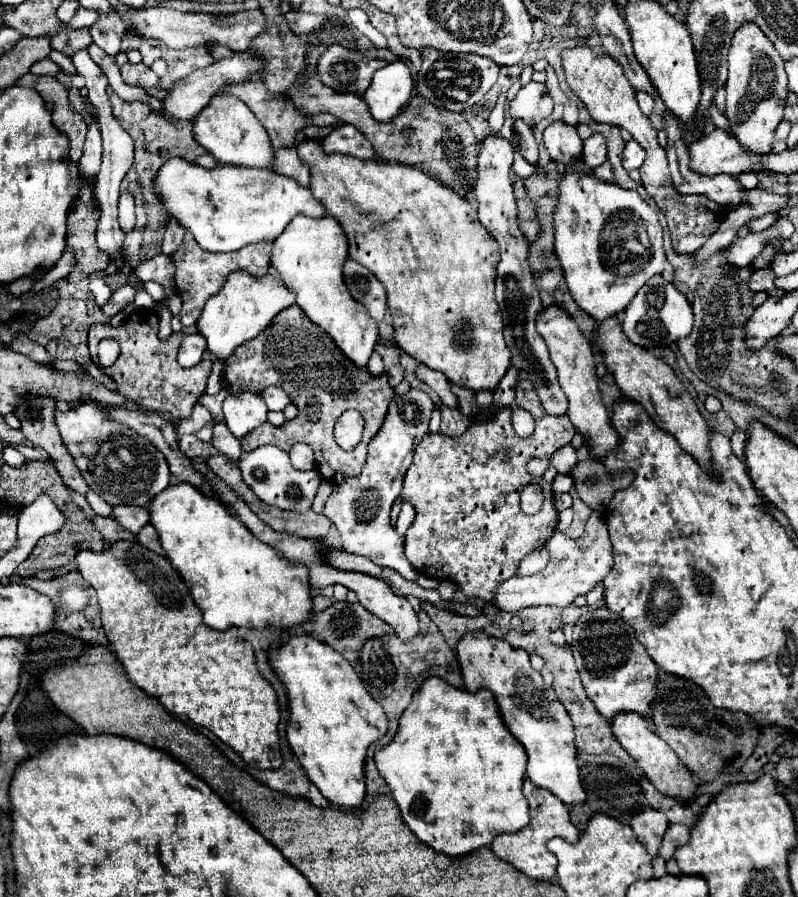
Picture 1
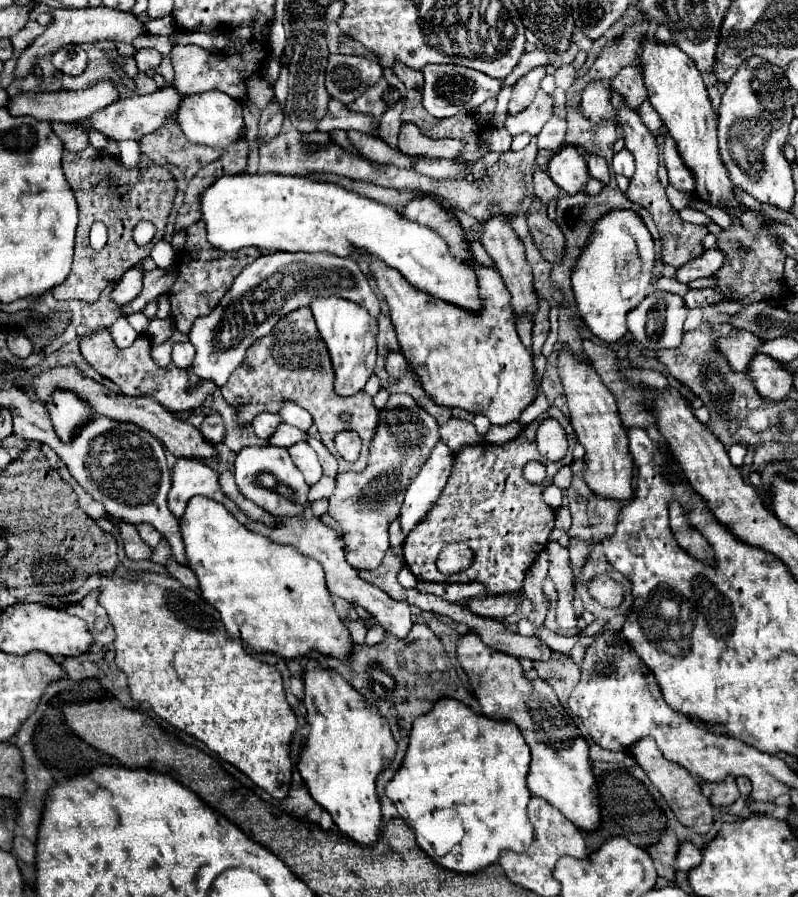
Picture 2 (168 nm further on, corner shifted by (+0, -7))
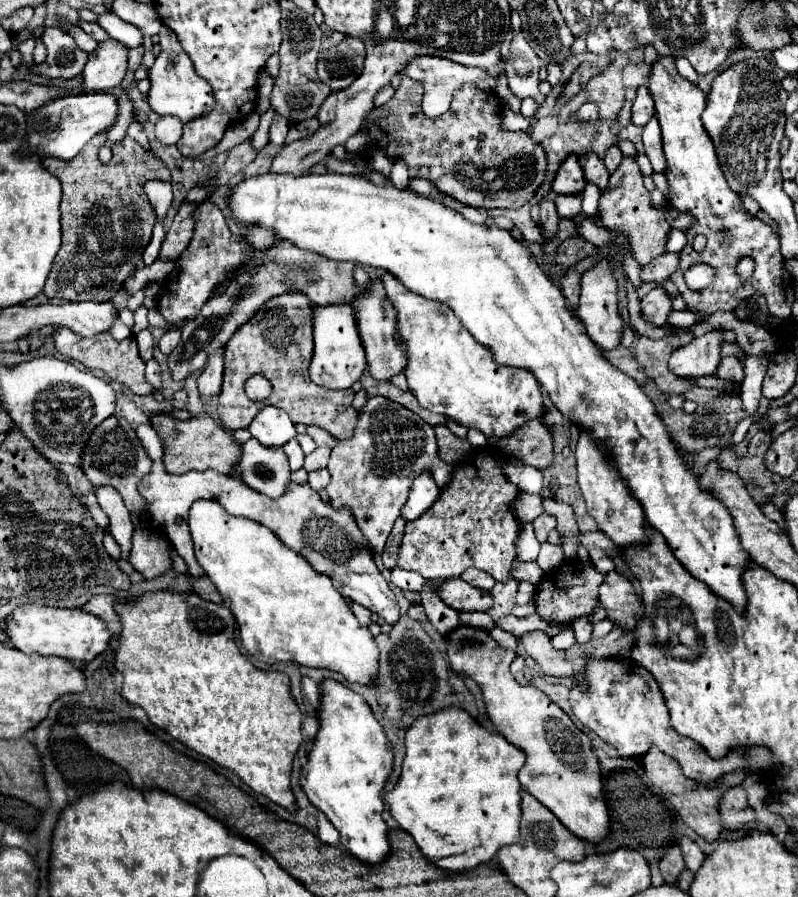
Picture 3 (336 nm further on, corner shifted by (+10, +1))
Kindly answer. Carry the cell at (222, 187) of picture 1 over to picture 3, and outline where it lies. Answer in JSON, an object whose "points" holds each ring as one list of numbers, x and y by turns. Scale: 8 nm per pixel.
{"points":[[268,172,252,176,230,192,230,210,242,224,272,228,280,240,290,240,302,250,318,252,332,260,350,260,384,270,398,278,408,290,450,306,476,342,490,350,496,364,524,368,538,378,538,384,548,392,554,406,572,424,588,432,592,440,598,442,598,448,614,460,620,478,642,506,646,522,664,536,676,560,696,580,710,586,716,596,730,602,738,614,744,614,748,598,742,574,748,570,752,558,740,546,732,514,712,492,700,486,698,476,686,466,650,398,632,378,604,358,602,350,588,338,580,318,568,308,562,290,510,230,500,228,496,222,474,224,432,196,400,190,396,186,376,186,364,176,342,174,292,176]]}

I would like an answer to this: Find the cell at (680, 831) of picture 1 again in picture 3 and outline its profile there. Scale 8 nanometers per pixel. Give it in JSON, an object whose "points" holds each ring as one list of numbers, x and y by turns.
{"points":[[682,838,680,840,680,850,682,850,682,856,684,856,684,860,686,860,686,866,688,866,688,870,690,872,698,872,700,870,700,866,702,866,702,862,704,862,704,852,698,848,698,844,696,842,692,842,690,838]]}

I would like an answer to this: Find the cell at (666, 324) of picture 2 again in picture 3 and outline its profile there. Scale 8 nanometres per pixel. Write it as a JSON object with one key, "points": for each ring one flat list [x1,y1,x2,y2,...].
{"points":[[654,288,640,300,640,308,642,308,644,320,656,326,664,326,668,314,672,312,672,302,664,288]]}

